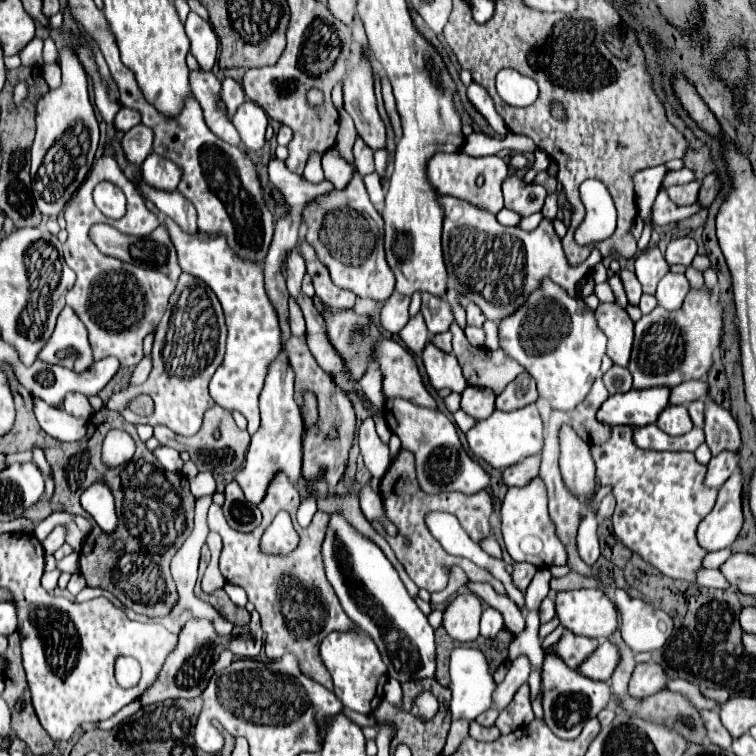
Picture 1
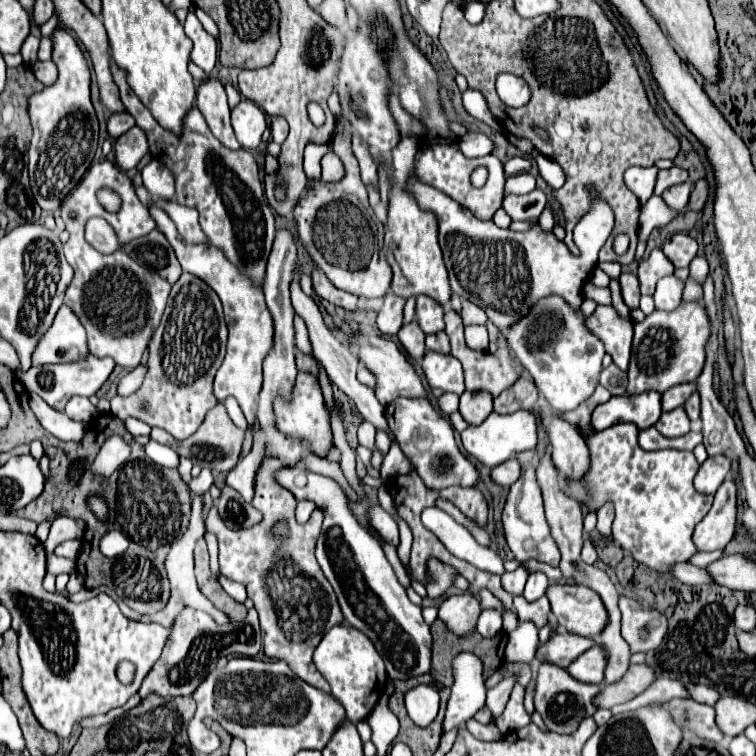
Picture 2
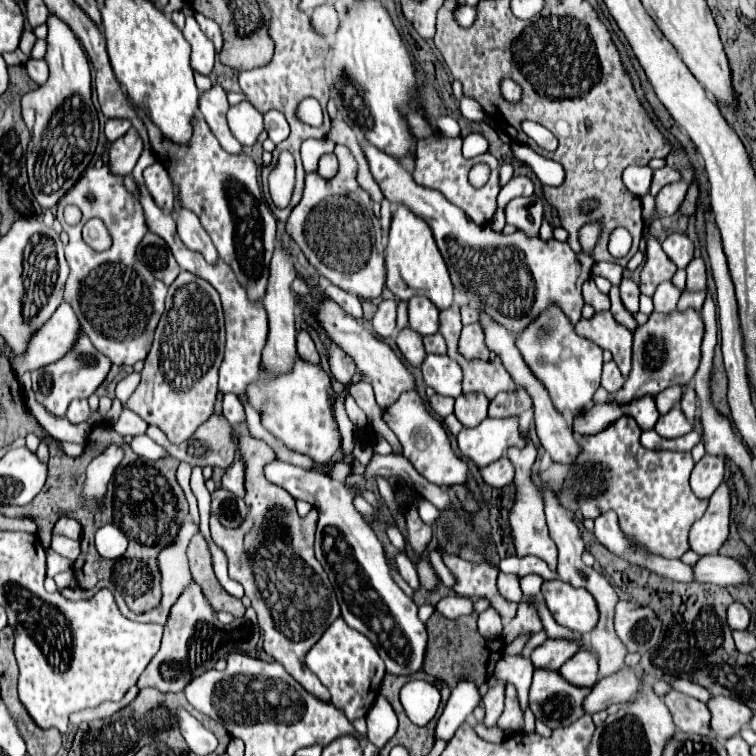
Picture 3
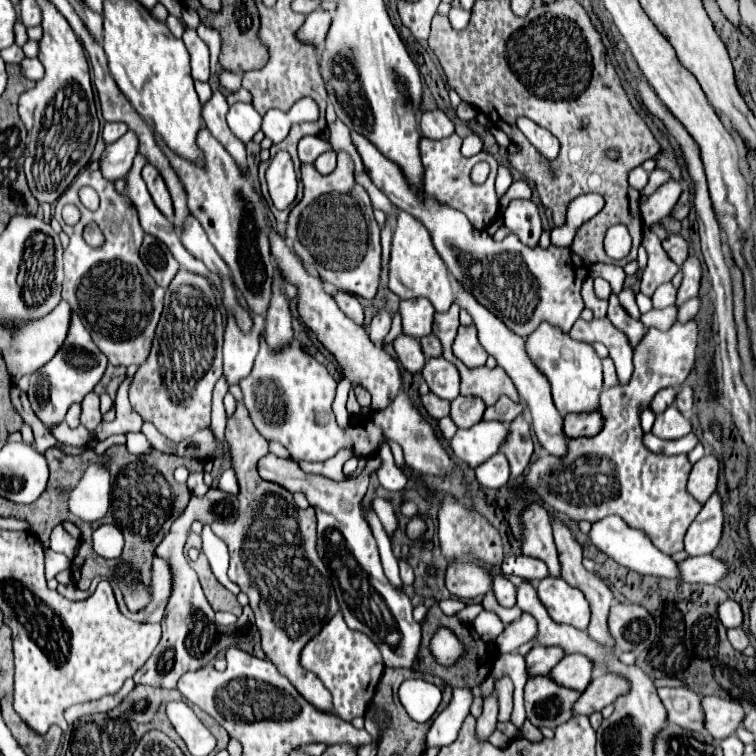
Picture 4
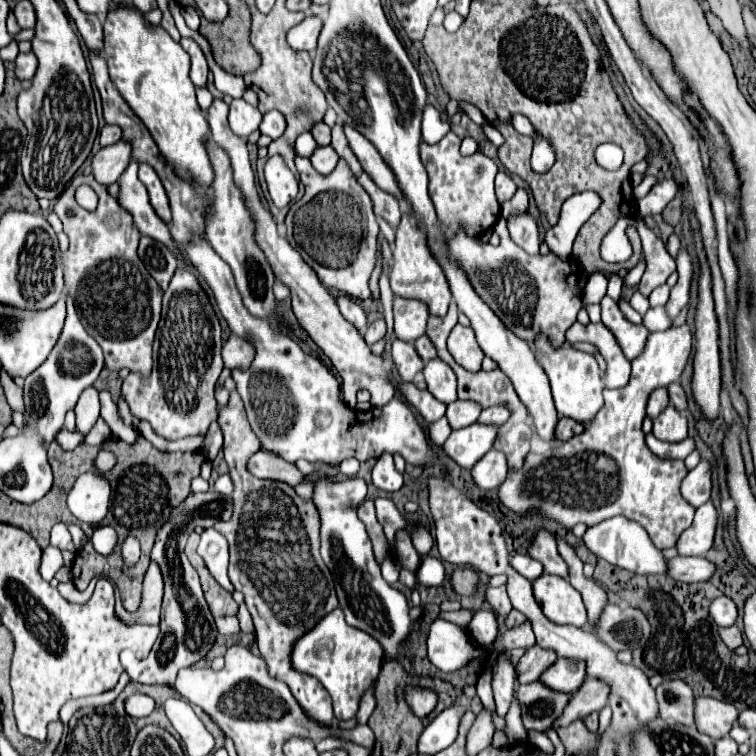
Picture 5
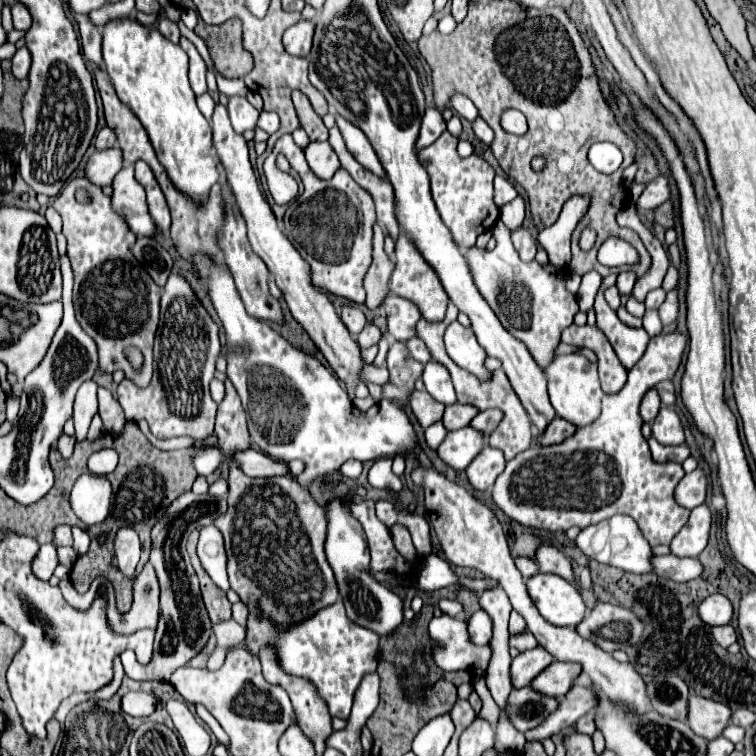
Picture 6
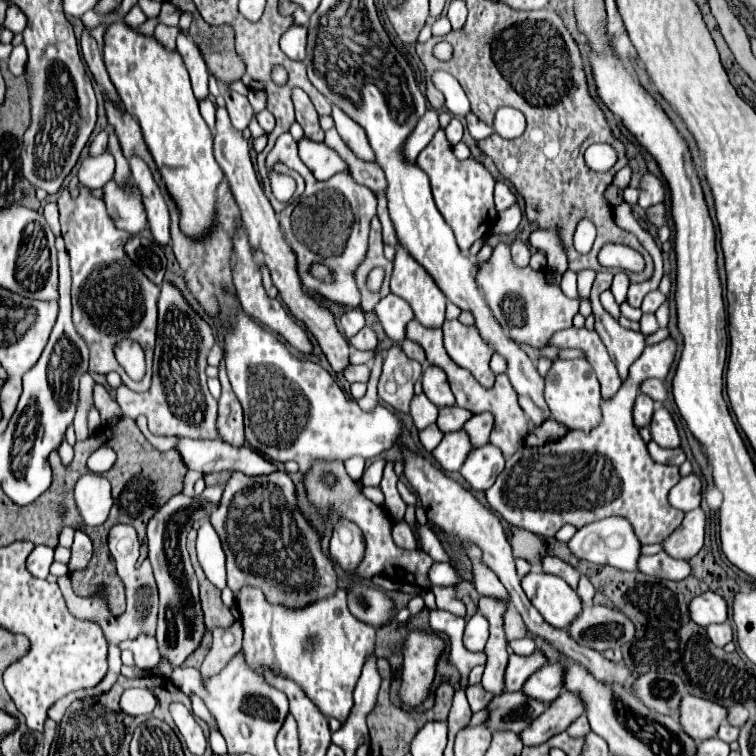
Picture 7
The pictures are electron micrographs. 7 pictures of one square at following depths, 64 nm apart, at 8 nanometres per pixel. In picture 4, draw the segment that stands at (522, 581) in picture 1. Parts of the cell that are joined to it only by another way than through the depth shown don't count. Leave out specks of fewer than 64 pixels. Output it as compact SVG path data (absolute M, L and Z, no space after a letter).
M496 574L494 594L502 606L514 606L516 604L516 586L508 578L504 578L504 574Z

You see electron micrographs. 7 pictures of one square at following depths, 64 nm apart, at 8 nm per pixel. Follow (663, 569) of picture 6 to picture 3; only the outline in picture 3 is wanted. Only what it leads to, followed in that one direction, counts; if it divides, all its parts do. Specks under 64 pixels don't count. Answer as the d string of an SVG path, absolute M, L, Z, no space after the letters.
M702 556L694 566L696 582L710 582L718 586L742 586L750 584L750 572L734 558L728 556Z

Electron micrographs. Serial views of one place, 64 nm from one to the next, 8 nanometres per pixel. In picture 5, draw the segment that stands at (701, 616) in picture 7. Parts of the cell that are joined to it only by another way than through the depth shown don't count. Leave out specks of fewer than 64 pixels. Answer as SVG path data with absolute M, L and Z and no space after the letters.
M720 596L710 606L710 616L718 626L734 626L738 618L738 608L728 596Z

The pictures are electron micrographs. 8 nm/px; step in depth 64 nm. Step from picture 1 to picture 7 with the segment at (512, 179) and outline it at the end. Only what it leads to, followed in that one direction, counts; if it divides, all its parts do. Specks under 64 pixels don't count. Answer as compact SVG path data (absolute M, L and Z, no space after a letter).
M516 238L516 240L512 242L512 258L516 260L516 264L520 264L520 266L528 266L530 256L532 256L532 248L530 248L528 240L520 240L520 238Z

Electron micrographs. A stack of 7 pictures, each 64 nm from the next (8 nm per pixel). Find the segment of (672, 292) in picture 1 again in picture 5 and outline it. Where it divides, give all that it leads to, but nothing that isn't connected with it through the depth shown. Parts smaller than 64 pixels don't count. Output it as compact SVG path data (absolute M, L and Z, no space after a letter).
M668 284L658 286L658 288L648 296L650 306L666 306L668 298L670 298L670 286L668 286Z

